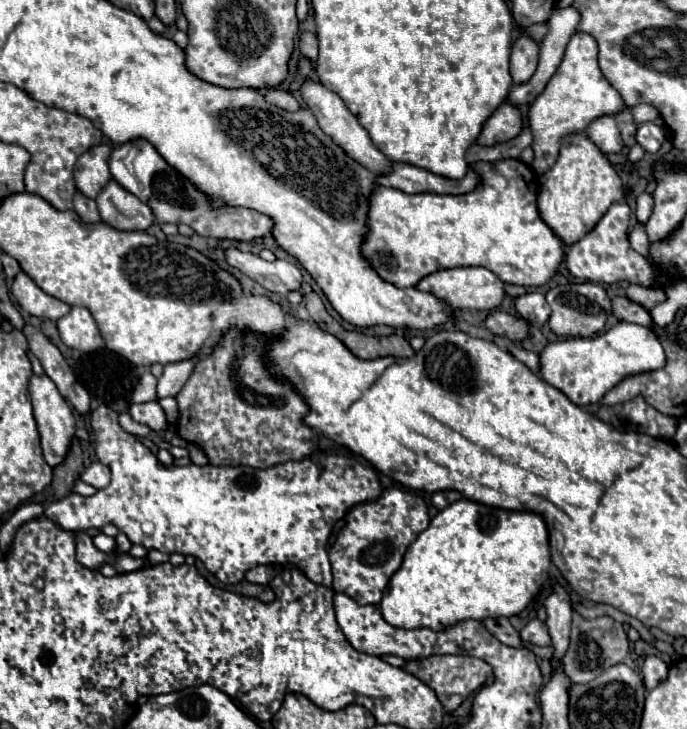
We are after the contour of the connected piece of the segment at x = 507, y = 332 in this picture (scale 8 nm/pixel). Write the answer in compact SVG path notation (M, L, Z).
M496 309L490 311L486 317L486 327L494 333L494 335L504 335L510 341L516 339L524 339L528 335L528 323L524 319L516 319L510 313Z

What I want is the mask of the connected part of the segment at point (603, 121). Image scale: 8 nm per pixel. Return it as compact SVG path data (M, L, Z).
M604 115L604 117L598 117L596 121L592 121L590 127L586 129L586 135L604 155L620 153L624 147L616 121L610 115Z

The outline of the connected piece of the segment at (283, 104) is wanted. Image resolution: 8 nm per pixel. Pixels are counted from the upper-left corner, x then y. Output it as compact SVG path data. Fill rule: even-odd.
M270 89L270 91L266 91L266 93L264 93L264 99L266 99L268 103L272 103L272 105L276 105L276 107L284 109L284 111L298 111L298 109L300 109L298 101L296 101L296 99L294 99L294 95L292 95L292 93L288 93L288 91Z

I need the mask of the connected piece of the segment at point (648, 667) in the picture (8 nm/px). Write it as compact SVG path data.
M646 657L642 665L642 677L644 677L646 689L650 691L658 683L662 683L668 677L668 669L670 669L668 663L664 663L660 657Z

